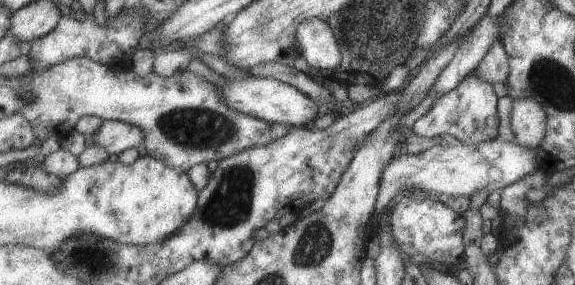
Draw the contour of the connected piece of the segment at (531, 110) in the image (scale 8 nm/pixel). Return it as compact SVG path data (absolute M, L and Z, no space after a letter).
M512 99L510 126L513 130L513 143L534 151L543 146L546 135L546 113L534 99Z

